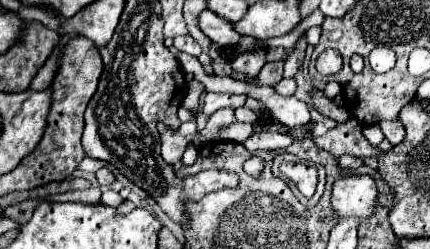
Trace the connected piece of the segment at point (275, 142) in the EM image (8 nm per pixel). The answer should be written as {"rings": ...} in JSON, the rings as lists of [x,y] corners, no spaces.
{"rings":[[[262,132],[262,134],[254,134],[250,136],[248,142],[244,142],[244,146],[248,150],[260,150],[260,148],[266,148],[266,150],[276,150],[276,148],[286,148],[290,144],[294,144],[296,138],[290,136],[290,134],[280,134],[280,132]]]}

